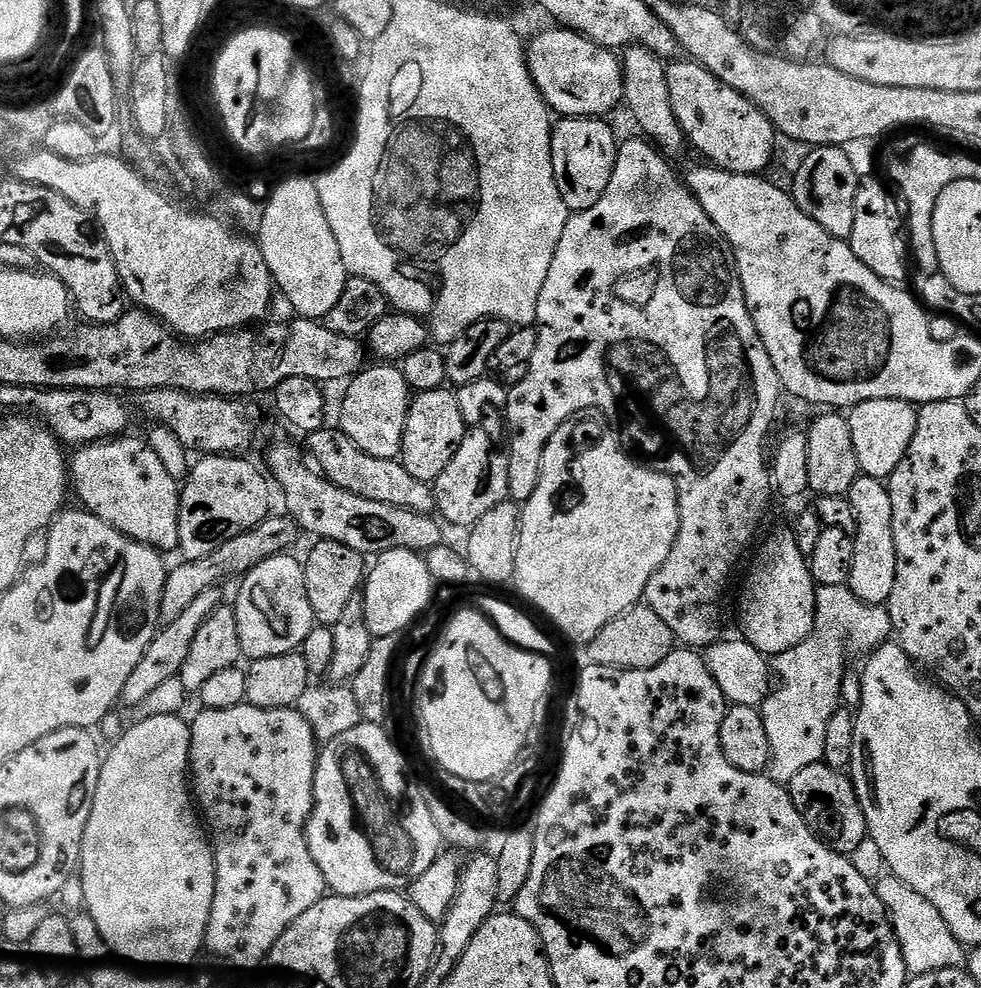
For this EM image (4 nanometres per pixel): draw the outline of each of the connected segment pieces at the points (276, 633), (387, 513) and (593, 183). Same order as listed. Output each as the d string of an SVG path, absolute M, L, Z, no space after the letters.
M292 554L271 556L266 558L266 562L251 568L239 584L240 593L234 607L241 653L249 661L254 661L303 649L306 634L310 634L314 627L310 598L306 598L303 563L295 560Z
M292 444L274 445L268 452L267 471L278 492L280 487L280 492L284 495L287 515L307 535L309 532L312 538L342 542L342 546L350 546L350 550L363 552L368 558L375 558L386 550L410 550L423 554L434 546L445 543L445 529L429 513L410 511L382 502L370 502L370 498L362 498L350 490L342 490L317 471L301 449L300 452Z
M564 118L553 127L554 182L558 182L558 194L562 194L562 202L566 202L569 213L590 210L590 206L606 194L606 186L610 186L618 139L608 122L604 118Z

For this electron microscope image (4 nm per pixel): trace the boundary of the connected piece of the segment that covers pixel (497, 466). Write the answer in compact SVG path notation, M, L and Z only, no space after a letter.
M476 426L468 431L462 438L462 446L458 446L458 454L454 454L454 459L450 461L450 466L438 474L434 485L436 512L445 525L471 529L478 518L483 518L489 510L494 510L494 506L509 499L508 457L501 449L500 452L496 449L486 429L484 426Z

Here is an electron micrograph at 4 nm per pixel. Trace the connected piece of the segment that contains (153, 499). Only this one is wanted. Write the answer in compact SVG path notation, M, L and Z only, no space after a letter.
M124 434L119 438L109 438L98 444L85 444L77 447L70 456L70 484L76 488L76 496L83 507L93 512L102 522L114 526L122 534L132 540L149 544L151 548L159 548L161 553L179 549L178 526L180 525L180 489L181 485L170 476L162 466L147 439L140 440L133 434Z

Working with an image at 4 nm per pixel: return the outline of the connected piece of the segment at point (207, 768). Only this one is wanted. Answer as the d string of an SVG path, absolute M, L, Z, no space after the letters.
M242 703L230 710L200 710L196 721L191 721L192 741L190 742L190 788L194 793L198 811L210 833L212 847L216 854L216 885L214 886L214 906L210 906L210 922L206 926L204 943L207 951L229 960L236 968L256 968L267 961L270 950L278 938L290 927L310 906L314 906L326 895L326 885L322 878L322 870L318 870L318 862L314 862L314 854L310 854L308 845L308 819L312 813L314 802L314 774L318 741L310 722L295 708L255 708L253 704Z

